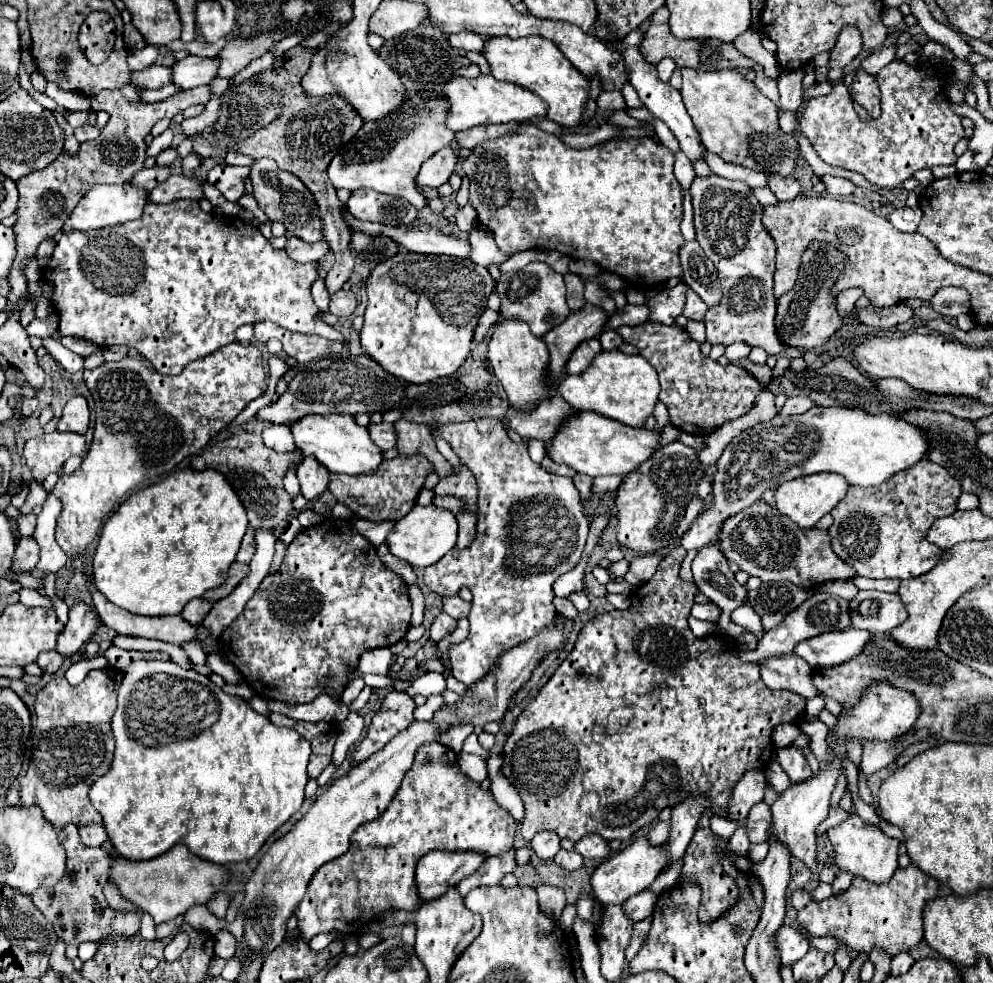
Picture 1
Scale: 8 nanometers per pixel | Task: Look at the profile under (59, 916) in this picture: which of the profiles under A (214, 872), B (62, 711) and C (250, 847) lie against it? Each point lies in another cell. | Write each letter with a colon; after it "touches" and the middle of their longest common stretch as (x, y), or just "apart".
A: touches (111, 866)
B: touches (67, 824)
C: touches (113, 847)

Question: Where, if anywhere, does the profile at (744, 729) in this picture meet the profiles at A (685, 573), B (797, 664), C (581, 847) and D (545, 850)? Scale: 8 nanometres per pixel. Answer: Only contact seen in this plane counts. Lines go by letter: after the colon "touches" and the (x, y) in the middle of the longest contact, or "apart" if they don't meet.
A: touches (679, 570)
B: touches (778, 689)
C: touches (593, 833)
D: touches (544, 831)

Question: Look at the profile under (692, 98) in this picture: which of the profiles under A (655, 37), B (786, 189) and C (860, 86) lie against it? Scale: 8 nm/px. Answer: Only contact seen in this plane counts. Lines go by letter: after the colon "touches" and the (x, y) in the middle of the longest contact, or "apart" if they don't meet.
A: touches (708, 70)
B: touches (779, 175)
C: apart

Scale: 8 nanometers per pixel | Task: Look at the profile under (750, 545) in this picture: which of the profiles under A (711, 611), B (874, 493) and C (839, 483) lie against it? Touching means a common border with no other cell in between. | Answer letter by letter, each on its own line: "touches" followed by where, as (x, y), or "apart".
A: apart
B: touches (838, 555)
C: touches (792, 519)

